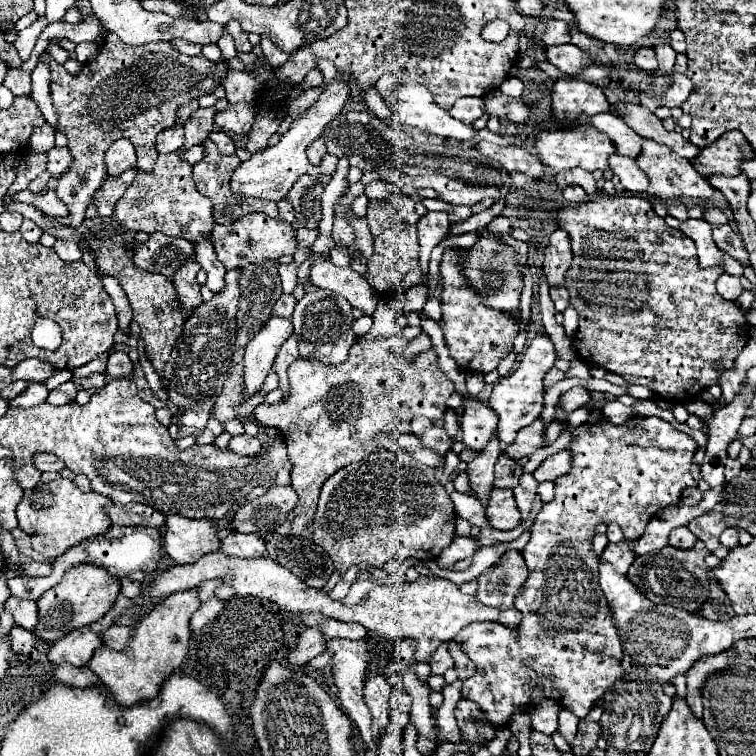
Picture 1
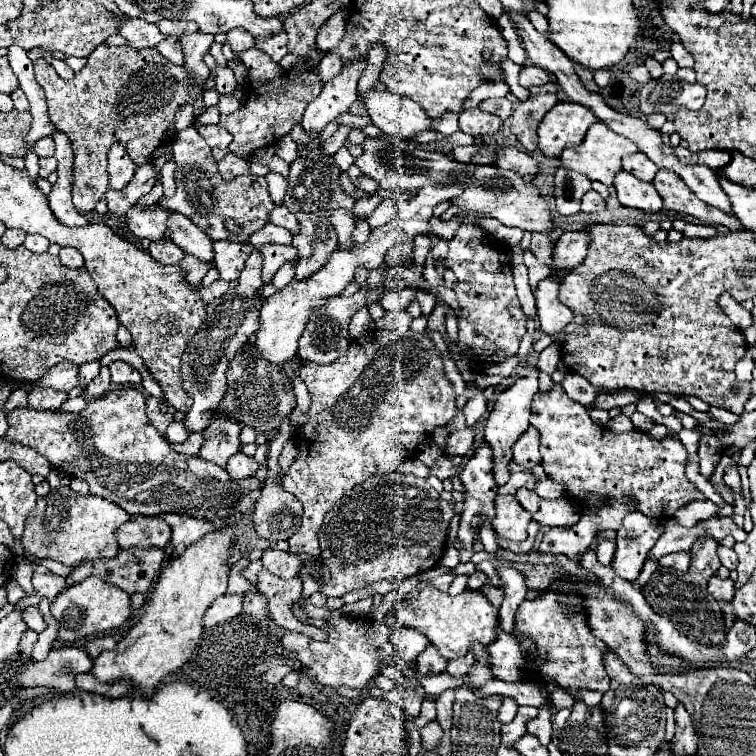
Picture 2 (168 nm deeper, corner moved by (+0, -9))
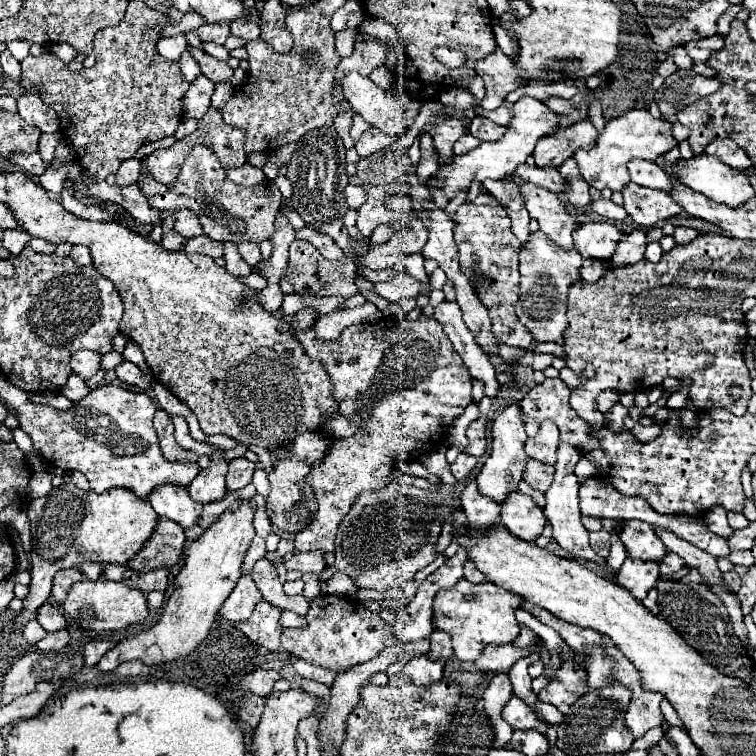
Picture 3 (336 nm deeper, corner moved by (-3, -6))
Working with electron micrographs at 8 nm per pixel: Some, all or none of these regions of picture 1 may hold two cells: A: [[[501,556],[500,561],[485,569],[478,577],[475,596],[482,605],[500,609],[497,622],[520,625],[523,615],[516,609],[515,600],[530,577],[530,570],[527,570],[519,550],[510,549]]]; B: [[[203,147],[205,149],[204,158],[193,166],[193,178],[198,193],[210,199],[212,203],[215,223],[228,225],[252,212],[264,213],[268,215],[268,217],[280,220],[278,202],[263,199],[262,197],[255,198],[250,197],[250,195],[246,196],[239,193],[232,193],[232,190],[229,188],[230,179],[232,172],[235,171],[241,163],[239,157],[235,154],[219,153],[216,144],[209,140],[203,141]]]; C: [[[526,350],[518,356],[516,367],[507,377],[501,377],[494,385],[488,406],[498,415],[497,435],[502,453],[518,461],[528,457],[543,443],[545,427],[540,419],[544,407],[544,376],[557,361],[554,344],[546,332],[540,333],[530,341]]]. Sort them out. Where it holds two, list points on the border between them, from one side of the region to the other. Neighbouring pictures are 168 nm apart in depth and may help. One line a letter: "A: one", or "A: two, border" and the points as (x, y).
A: one
B: one
C: two, border (539, 418), (524, 426), (515, 435), (513, 441), (502, 451)

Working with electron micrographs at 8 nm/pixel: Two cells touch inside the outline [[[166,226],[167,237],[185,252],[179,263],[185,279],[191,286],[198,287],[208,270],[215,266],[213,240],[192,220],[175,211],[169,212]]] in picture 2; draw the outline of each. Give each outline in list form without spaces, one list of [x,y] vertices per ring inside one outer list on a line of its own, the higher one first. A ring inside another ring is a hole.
[[[170,211],[166,226],[167,237],[182,248],[185,254],[194,255],[199,261],[213,261],[213,240],[192,220]]]
[[[185,254],[179,266],[183,268],[187,282],[193,287],[198,287],[208,270],[213,268],[215,264],[213,261],[199,261],[199,258],[194,255]]]

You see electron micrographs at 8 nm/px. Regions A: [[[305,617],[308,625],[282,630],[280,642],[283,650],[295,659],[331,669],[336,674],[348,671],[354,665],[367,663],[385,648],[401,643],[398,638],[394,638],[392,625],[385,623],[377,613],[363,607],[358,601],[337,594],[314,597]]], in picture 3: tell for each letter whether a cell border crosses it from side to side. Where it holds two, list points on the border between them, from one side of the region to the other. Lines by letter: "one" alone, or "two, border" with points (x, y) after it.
A: one

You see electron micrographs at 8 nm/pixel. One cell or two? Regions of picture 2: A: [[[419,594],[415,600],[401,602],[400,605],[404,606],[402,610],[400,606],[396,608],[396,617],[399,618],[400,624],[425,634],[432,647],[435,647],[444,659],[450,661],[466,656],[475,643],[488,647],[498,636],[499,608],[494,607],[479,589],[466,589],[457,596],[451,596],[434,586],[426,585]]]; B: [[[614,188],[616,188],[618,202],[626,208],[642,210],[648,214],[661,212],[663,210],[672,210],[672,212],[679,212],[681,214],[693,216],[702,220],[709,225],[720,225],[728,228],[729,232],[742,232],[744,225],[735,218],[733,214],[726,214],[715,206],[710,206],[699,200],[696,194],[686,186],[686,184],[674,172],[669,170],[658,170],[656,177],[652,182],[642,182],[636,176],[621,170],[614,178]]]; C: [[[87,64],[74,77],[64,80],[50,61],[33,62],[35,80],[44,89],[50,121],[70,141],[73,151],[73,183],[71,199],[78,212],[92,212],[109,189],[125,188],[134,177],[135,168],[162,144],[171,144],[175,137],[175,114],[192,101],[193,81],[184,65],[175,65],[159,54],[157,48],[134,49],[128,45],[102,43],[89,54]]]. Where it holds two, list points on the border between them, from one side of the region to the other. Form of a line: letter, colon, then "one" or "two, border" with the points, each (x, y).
A: one
B: two, border (651, 183), (660, 196), (664, 209)
C: two, border (136, 165), (127, 155), (127, 152), (118, 143), (115, 143), (106, 154), (109, 188)

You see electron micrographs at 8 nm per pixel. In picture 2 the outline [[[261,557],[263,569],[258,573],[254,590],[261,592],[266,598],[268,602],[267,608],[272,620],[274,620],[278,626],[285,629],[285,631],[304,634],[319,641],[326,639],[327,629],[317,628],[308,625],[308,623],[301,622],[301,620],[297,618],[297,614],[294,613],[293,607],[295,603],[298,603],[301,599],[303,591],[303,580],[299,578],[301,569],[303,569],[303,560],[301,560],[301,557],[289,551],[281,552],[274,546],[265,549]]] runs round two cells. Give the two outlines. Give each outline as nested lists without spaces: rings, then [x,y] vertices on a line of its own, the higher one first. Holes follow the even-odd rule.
[[[274,546],[265,549],[261,557],[263,569],[283,580],[299,577],[303,569],[303,560],[299,555],[289,551],[281,552]]]
[[[262,569],[258,573],[254,590],[264,595],[272,620],[285,631],[304,634],[319,641],[326,639],[327,629],[301,622],[294,613],[293,607],[302,596],[303,580],[301,578],[283,580]]]

